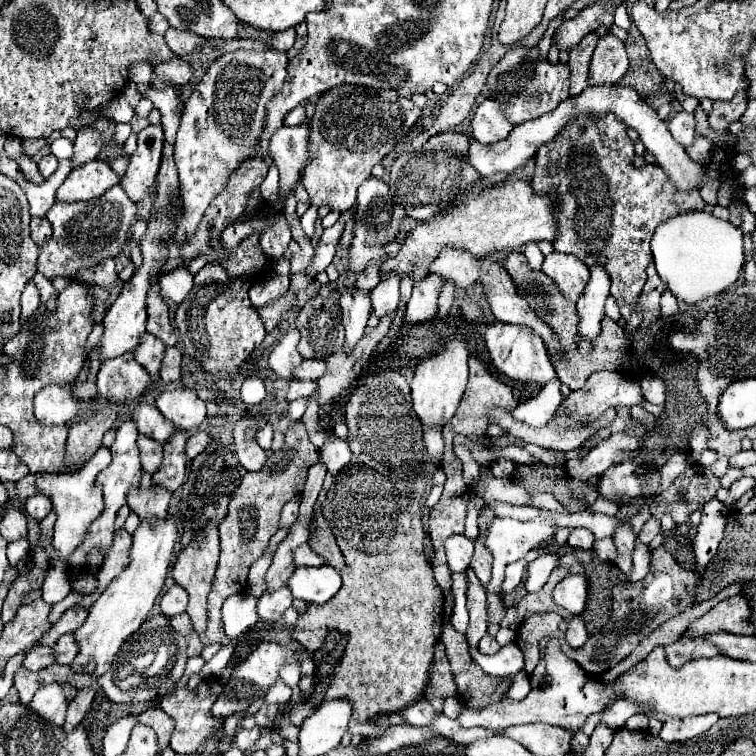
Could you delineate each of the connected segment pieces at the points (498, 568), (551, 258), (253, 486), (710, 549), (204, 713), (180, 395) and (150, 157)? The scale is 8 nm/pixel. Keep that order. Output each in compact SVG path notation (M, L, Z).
M492 519L486 529L478 531L478 539L486 545L486 549L494 555L494 565L492 565L492 581L488 585L488 593L500 593L500 583L504 579L504 569L508 563L514 563L522 559L530 549L538 547L542 541L548 541L556 533L556 527L550 521L536 519L536 521L516 521L516 519Z
M550 253L544 263L542 263L542 271L552 277L556 281L556 285L560 287L562 295L576 303L582 289L586 287L590 273L588 267L582 265L582 261L578 261L578 257L574 255L566 255L566 253Z
M292 425L286 431L284 447L274 451L272 457L266 459L266 463L260 471L246 473L242 477L242 483L230 497L226 517L218 525L222 551L220 551L220 561L218 561L218 569L214 575L214 585L208 595L208 625L206 625L206 633L200 637L202 645L220 643L224 639L222 615L220 615L220 607L222 607L224 599L234 593L246 593L246 587L248 587L246 579L248 579L250 565L264 553L270 537L278 529L278 519L280 519L282 507L292 497L296 497L304 491L306 473L318 461L320 461L318 449L312 445L312 441L306 433L306 427Z
M712 499L702 507L702 521L700 521L700 527L698 527L698 535L694 539L698 575L704 573L706 563L710 561L710 557L718 549L718 543L722 539L724 525L726 525L726 517L724 517L726 511L728 509L718 499Z
M210 678L208 681L202 681L194 691L188 689L188 687L178 687L174 693L162 697L160 709L174 719L174 731L172 731L172 737L170 737L170 749L174 753L178 753L178 755L196 753L202 739L210 737L214 731L218 731L224 725L222 719L214 719L210 715L210 707L212 707L212 703L218 699L218 695L222 691L223 685L220 685L215 678Z
M178 387L174 391L162 391L160 403L156 397L156 407L160 413L172 421L176 429L196 429L206 419L204 401L190 389Z
M148 125L138 133L138 149L130 157L128 169L118 183L134 203L148 197L156 181L162 157L162 141L164 133L160 125Z

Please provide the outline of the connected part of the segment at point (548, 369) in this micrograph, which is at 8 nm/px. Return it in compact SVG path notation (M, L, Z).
M492 323L488 325L488 331L486 331L486 347L490 351L490 357L496 369L514 381L532 381L532 383L544 385L556 375L554 367L550 365L544 341L532 329L526 329L520 325Z

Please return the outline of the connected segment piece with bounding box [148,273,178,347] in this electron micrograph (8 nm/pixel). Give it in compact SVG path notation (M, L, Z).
M152 273L152 289L148 293L148 333L164 341L164 345L176 345L176 333L170 323L170 313L166 303L158 293L158 273Z

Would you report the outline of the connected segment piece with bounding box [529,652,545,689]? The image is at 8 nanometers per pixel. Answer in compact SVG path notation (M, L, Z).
M543 652L541 653L541 658L534 670L534 672L529 676L530 686L532 689L539 687L543 682L543 676L545 673L545 662L543 659Z

